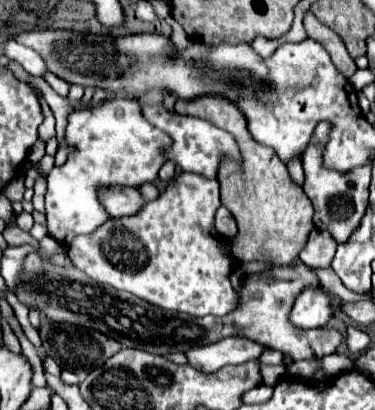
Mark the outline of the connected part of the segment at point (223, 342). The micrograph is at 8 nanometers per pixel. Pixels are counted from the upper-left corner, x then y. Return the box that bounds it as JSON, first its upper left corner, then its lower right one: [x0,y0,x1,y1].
[188,335,266,371]

